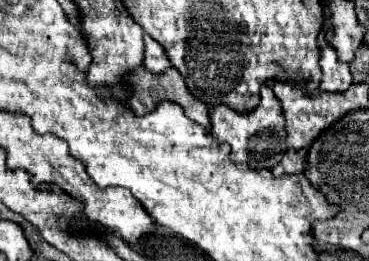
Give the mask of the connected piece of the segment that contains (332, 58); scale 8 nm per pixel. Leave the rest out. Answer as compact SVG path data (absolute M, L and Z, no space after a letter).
M324 34L320 38L320 42L318 42L318 48L320 48L320 68L322 68L320 90L342 92L344 88L348 88L352 84L352 76L350 76L348 64L340 62L334 46L326 42Z

